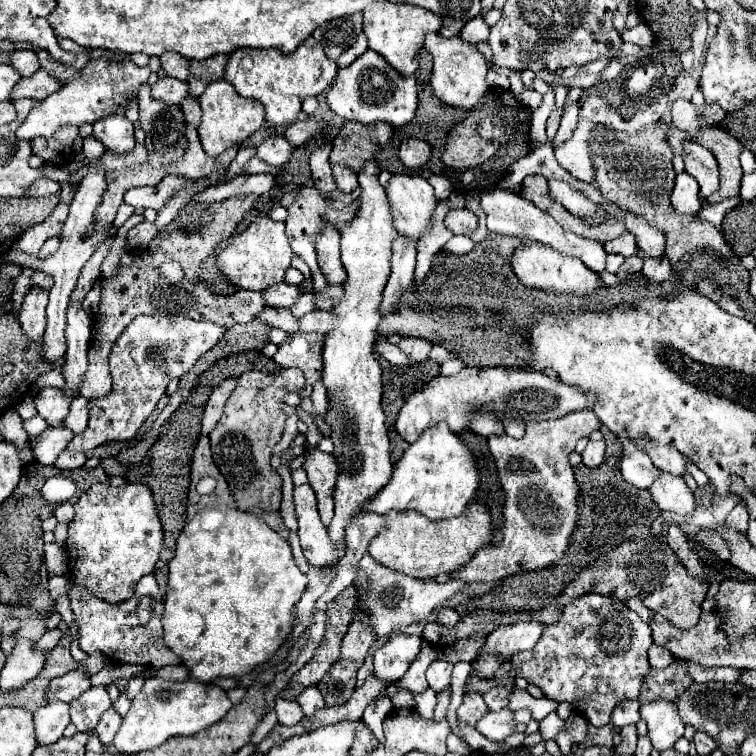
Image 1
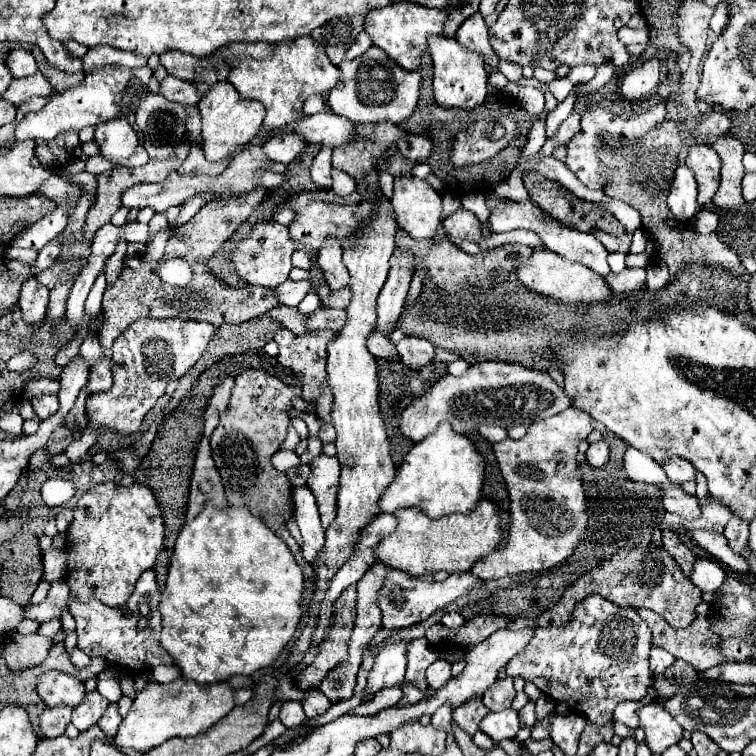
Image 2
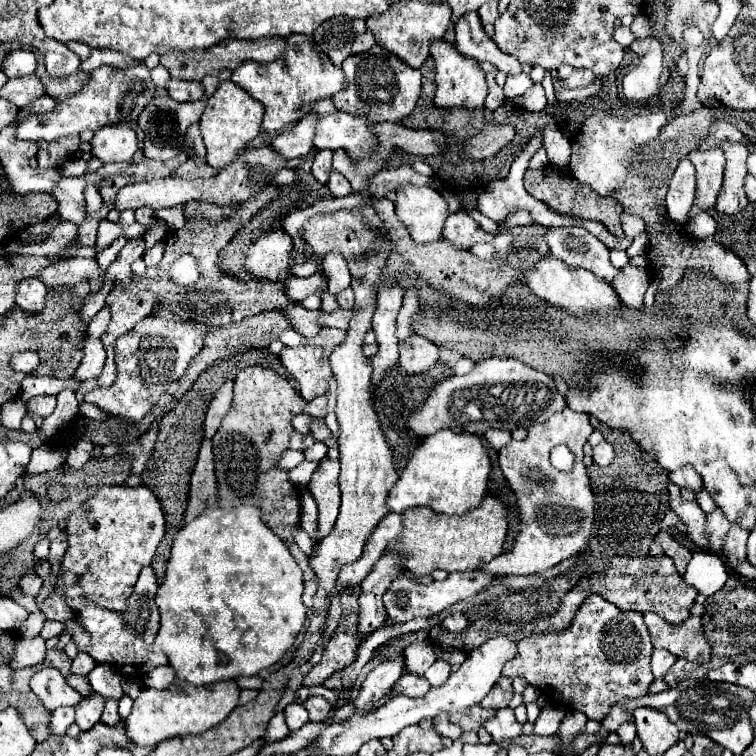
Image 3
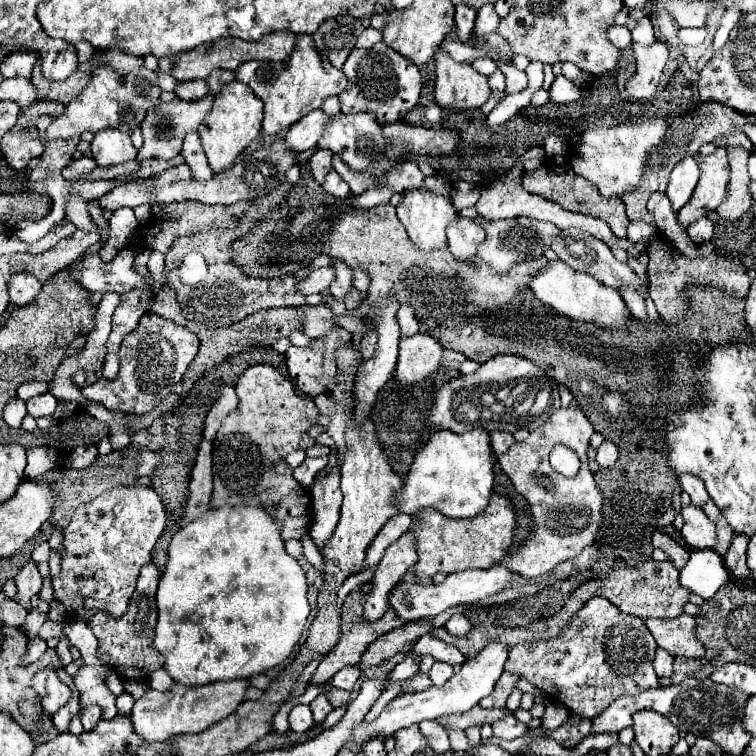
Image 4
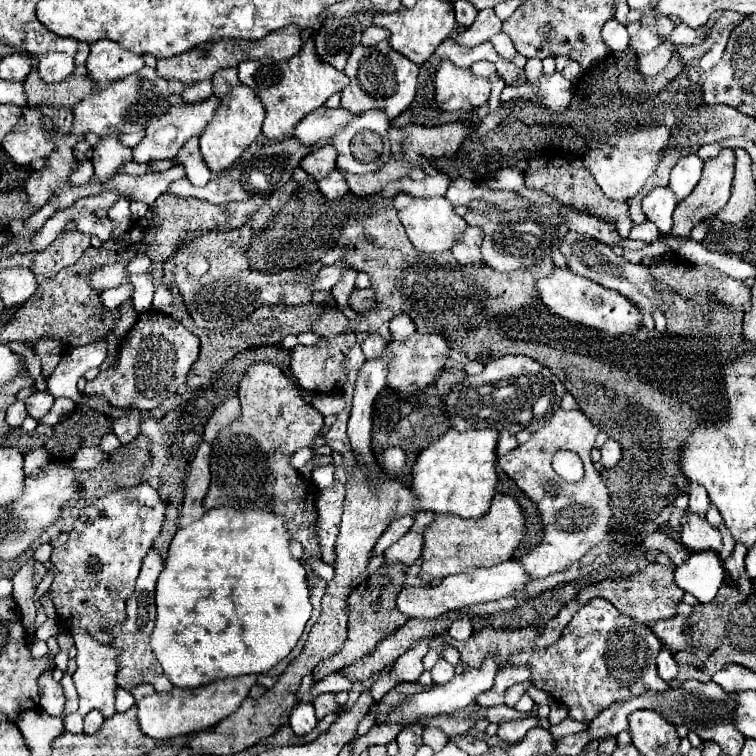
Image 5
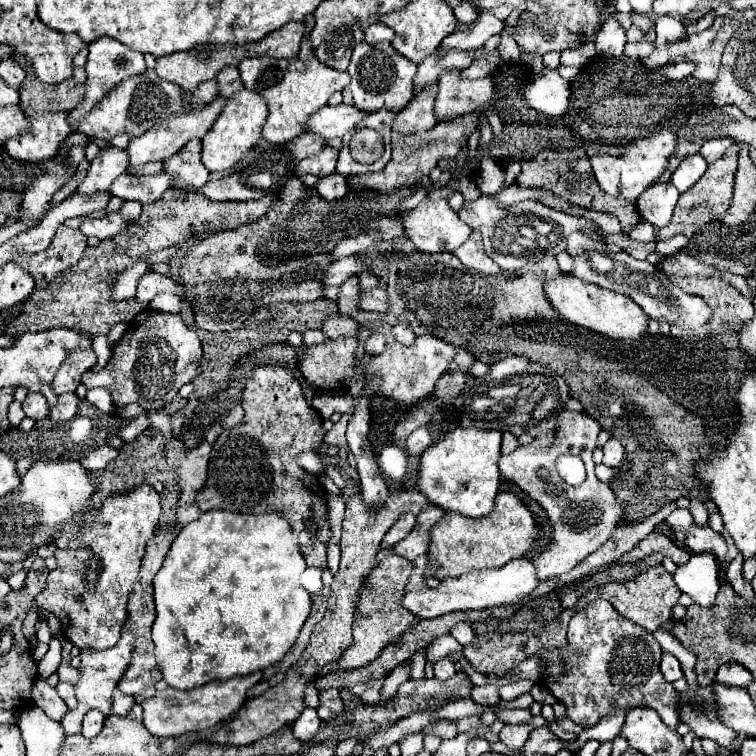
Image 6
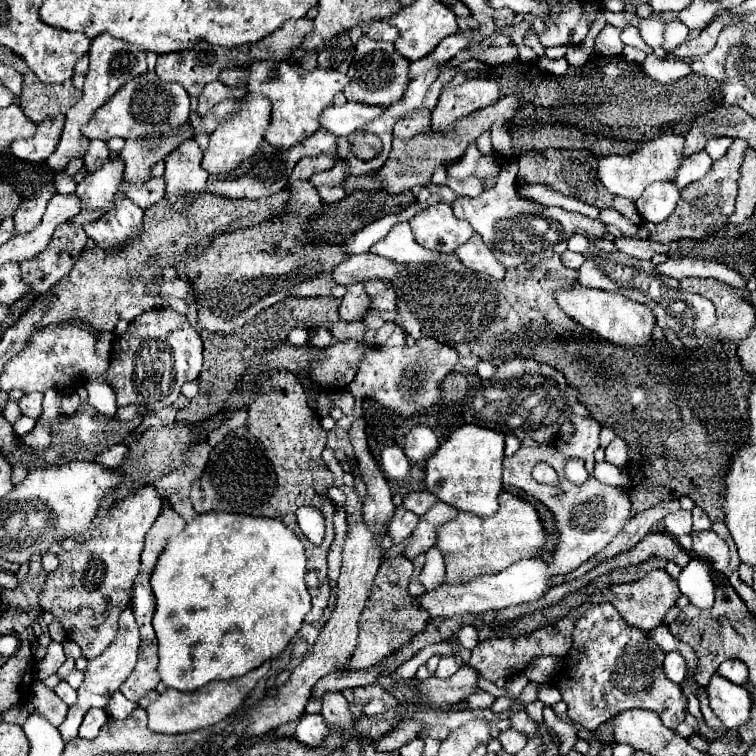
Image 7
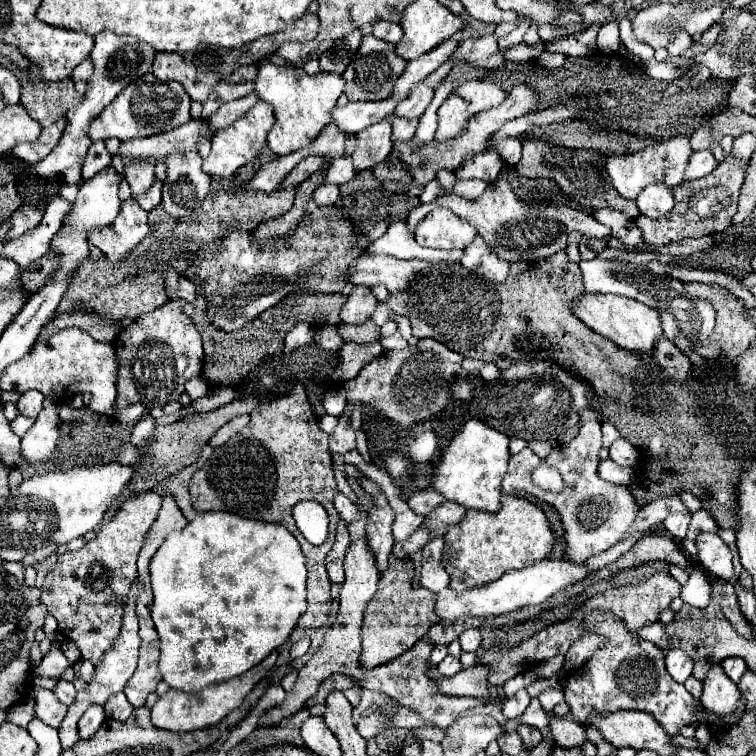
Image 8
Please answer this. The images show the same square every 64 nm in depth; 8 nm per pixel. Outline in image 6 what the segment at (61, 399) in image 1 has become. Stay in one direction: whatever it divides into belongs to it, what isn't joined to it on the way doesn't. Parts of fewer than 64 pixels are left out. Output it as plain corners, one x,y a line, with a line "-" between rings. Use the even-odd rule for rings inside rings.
40,392
28,394
26,400
22,402
22,408
24,408
26,416
32,418
32,420
42,420
42,418
46,418
48,412
50,412
48,402
46,402
46,398
44,398

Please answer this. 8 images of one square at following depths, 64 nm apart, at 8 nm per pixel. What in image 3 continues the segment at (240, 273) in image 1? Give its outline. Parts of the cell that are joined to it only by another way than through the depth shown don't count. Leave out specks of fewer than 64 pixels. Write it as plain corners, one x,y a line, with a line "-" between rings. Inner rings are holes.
270,228
248,244
244,270
258,280
284,282
290,276
292,250
294,244
290,234
282,228

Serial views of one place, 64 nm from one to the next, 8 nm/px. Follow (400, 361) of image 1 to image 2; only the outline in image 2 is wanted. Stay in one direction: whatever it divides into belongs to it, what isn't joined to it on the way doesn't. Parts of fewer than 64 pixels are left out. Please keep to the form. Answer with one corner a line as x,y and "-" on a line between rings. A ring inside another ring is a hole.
378,330
370,336
368,340
368,350
372,352
372,356
376,358
386,358
386,360
400,360
396,346
384,338
384,334
380,334

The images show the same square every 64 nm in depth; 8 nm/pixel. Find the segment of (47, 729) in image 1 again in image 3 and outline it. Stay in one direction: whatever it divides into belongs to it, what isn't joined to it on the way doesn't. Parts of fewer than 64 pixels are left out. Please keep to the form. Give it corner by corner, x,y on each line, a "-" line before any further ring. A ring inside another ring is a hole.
56,708
54,712
50,712
48,730
50,734
64,734
72,722
74,722
74,708

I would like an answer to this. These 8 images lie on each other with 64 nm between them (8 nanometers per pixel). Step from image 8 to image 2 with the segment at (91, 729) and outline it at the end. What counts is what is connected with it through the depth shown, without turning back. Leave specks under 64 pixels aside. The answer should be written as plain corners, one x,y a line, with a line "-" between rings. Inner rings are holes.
98,690
86,692
84,700
72,708
72,724
84,732
100,720
100,716
104,714
104,710
108,706
110,706
110,702

